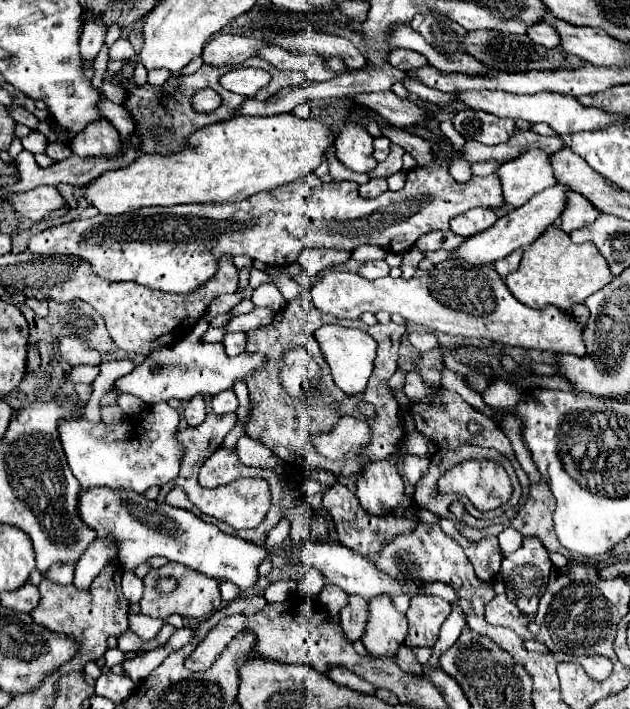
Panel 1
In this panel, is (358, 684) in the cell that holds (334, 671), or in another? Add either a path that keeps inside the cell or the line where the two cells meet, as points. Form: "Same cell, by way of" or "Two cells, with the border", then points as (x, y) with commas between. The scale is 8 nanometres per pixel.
Same cell, by way of (346, 677)

